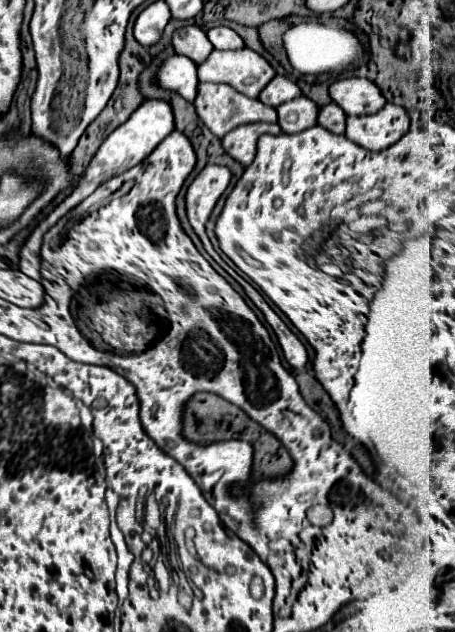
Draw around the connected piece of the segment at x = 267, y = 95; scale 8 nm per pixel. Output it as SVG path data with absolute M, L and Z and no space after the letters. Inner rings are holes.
M276 75L276 77L264 87L264 91L260 93L258 99L260 99L262 103L270 105L270 107L278 107L278 105L282 105L282 103L286 103L286 101L290 101L290 99L300 97L300 95L302 95L302 91L300 91L300 87L298 87L294 81L290 81L288 77Z

